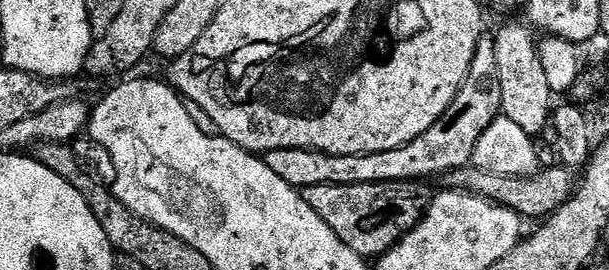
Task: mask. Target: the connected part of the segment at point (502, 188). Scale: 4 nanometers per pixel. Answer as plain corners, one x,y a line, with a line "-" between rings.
559,164
555,168
541,168
537,173
527,178
516,178
508,174
499,176
499,172
487,172
475,165
461,166
450,170
444,175
443,182
450,190
464,190
470,194
478,194
488,202
497,202
501,206
511,208
522,219
537,218
544,220
559,209
573,195
575,189
575,174
570,167

